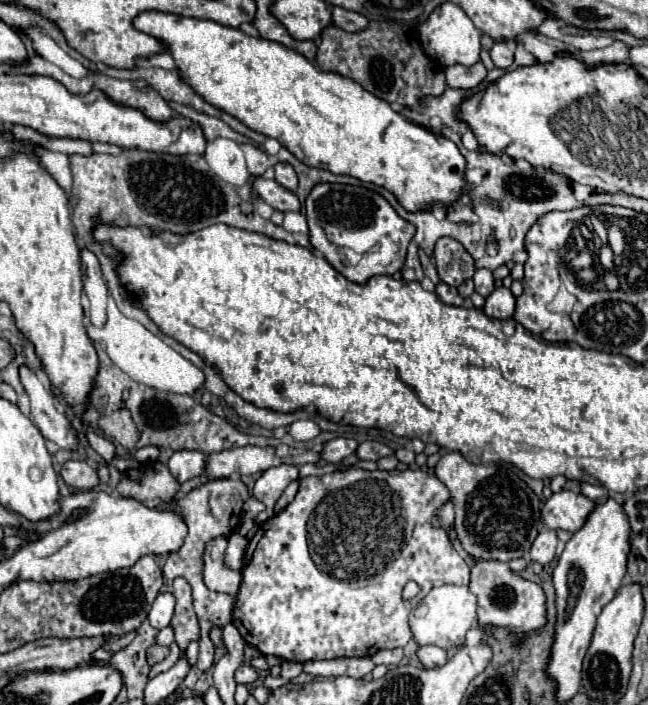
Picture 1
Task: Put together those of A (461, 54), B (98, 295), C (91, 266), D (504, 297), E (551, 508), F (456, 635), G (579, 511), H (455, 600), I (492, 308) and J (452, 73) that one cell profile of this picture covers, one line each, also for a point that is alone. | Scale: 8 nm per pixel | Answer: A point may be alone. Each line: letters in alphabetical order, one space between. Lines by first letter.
A
B C
D I
E G
F H
J

